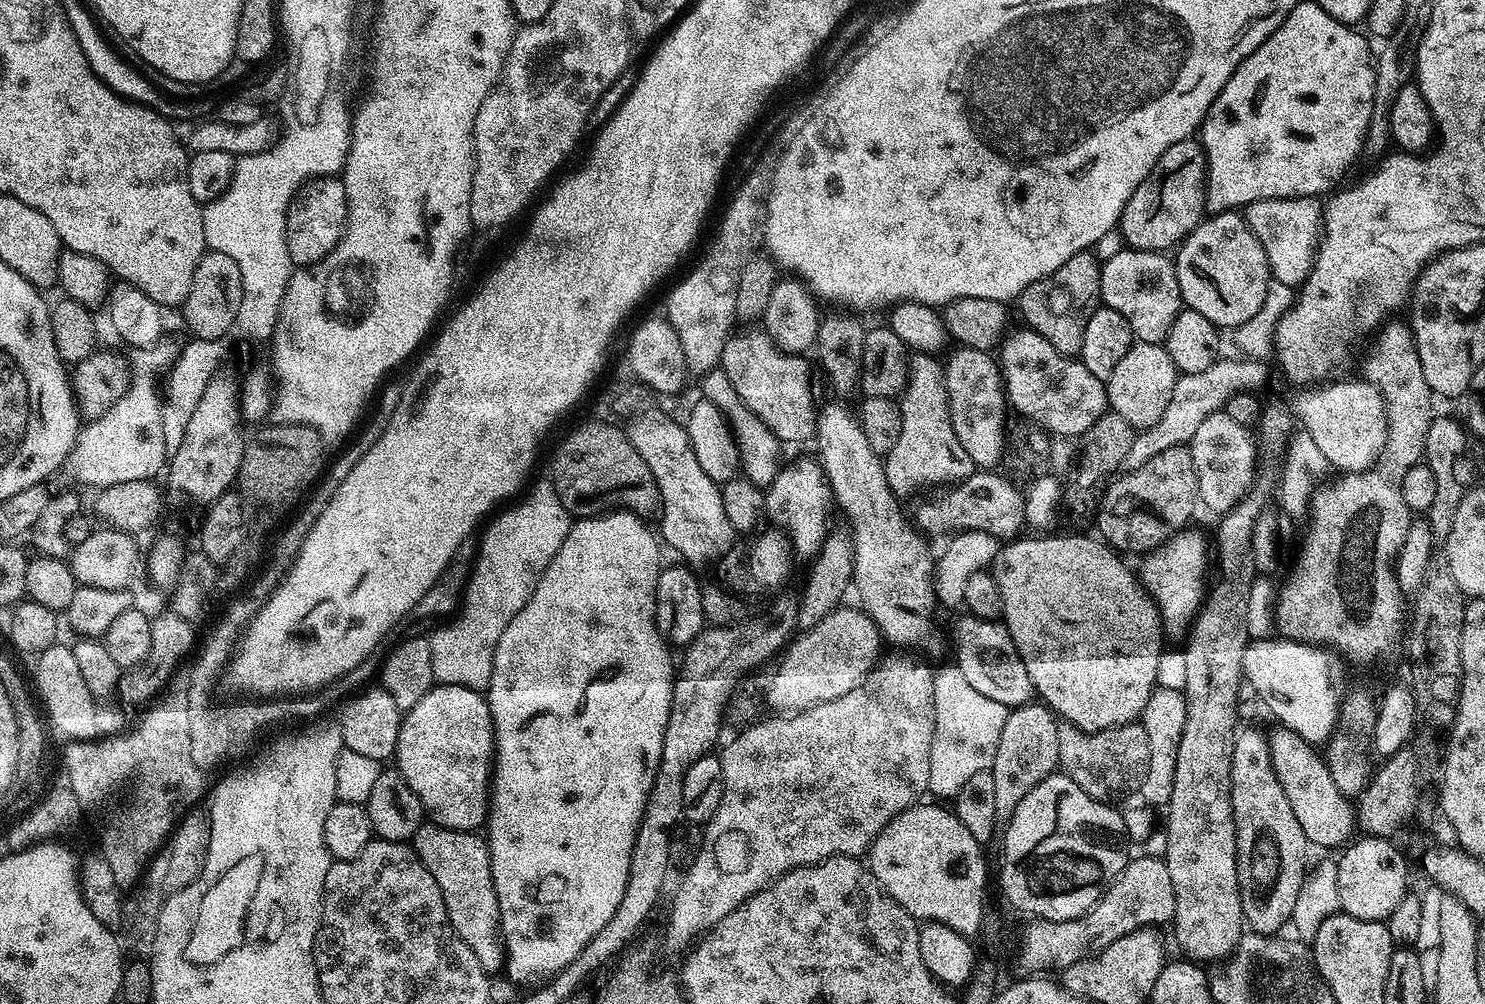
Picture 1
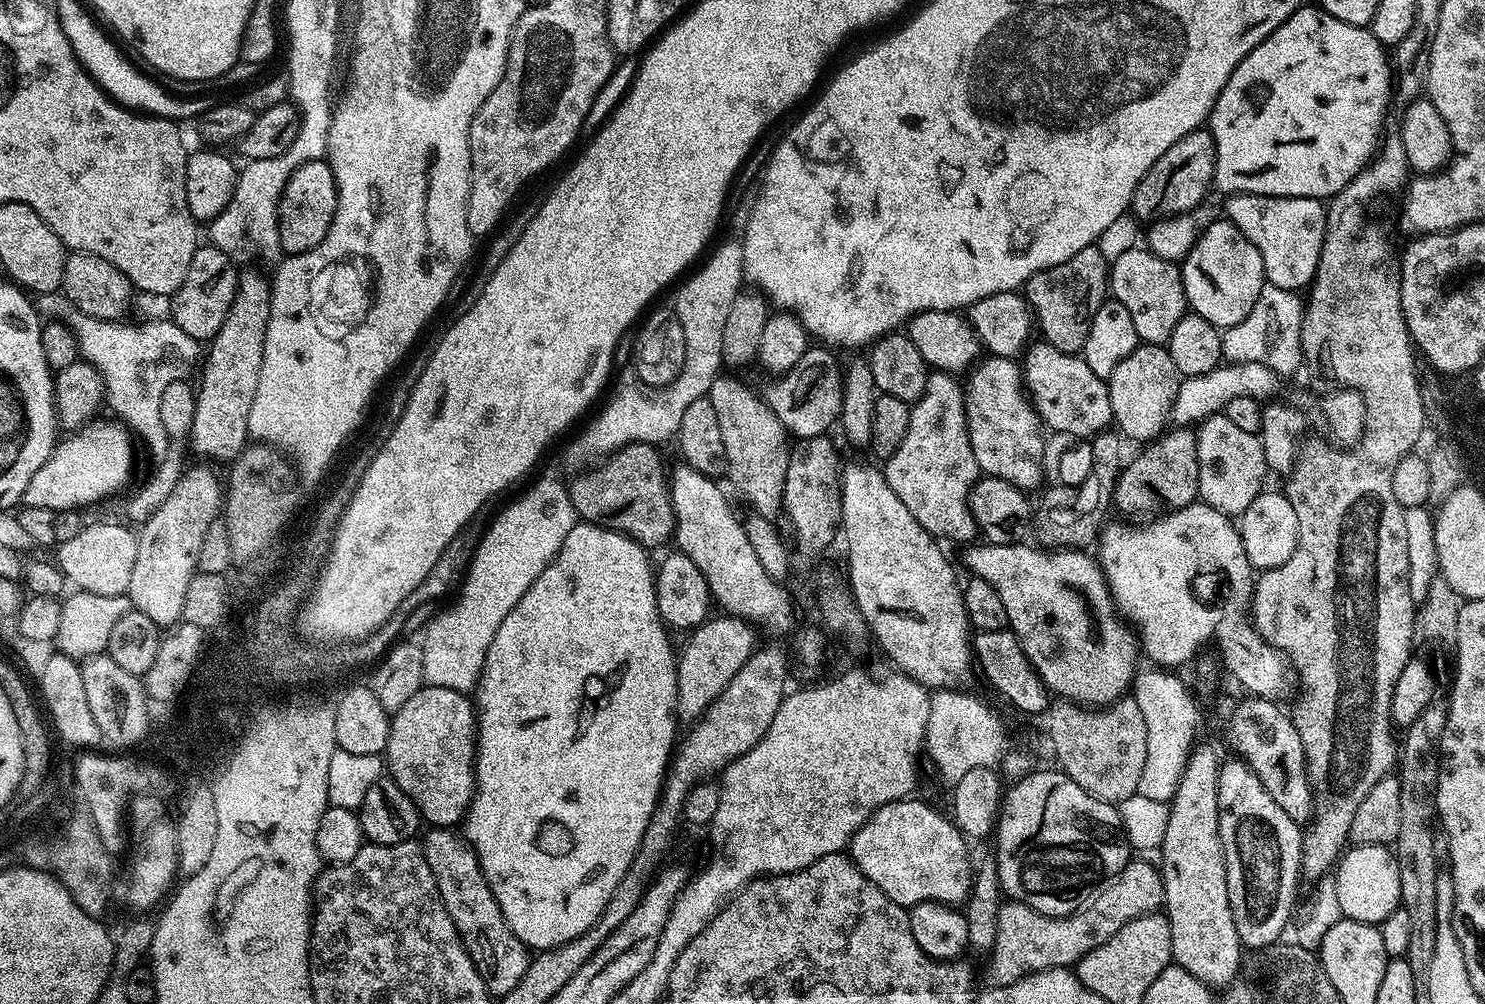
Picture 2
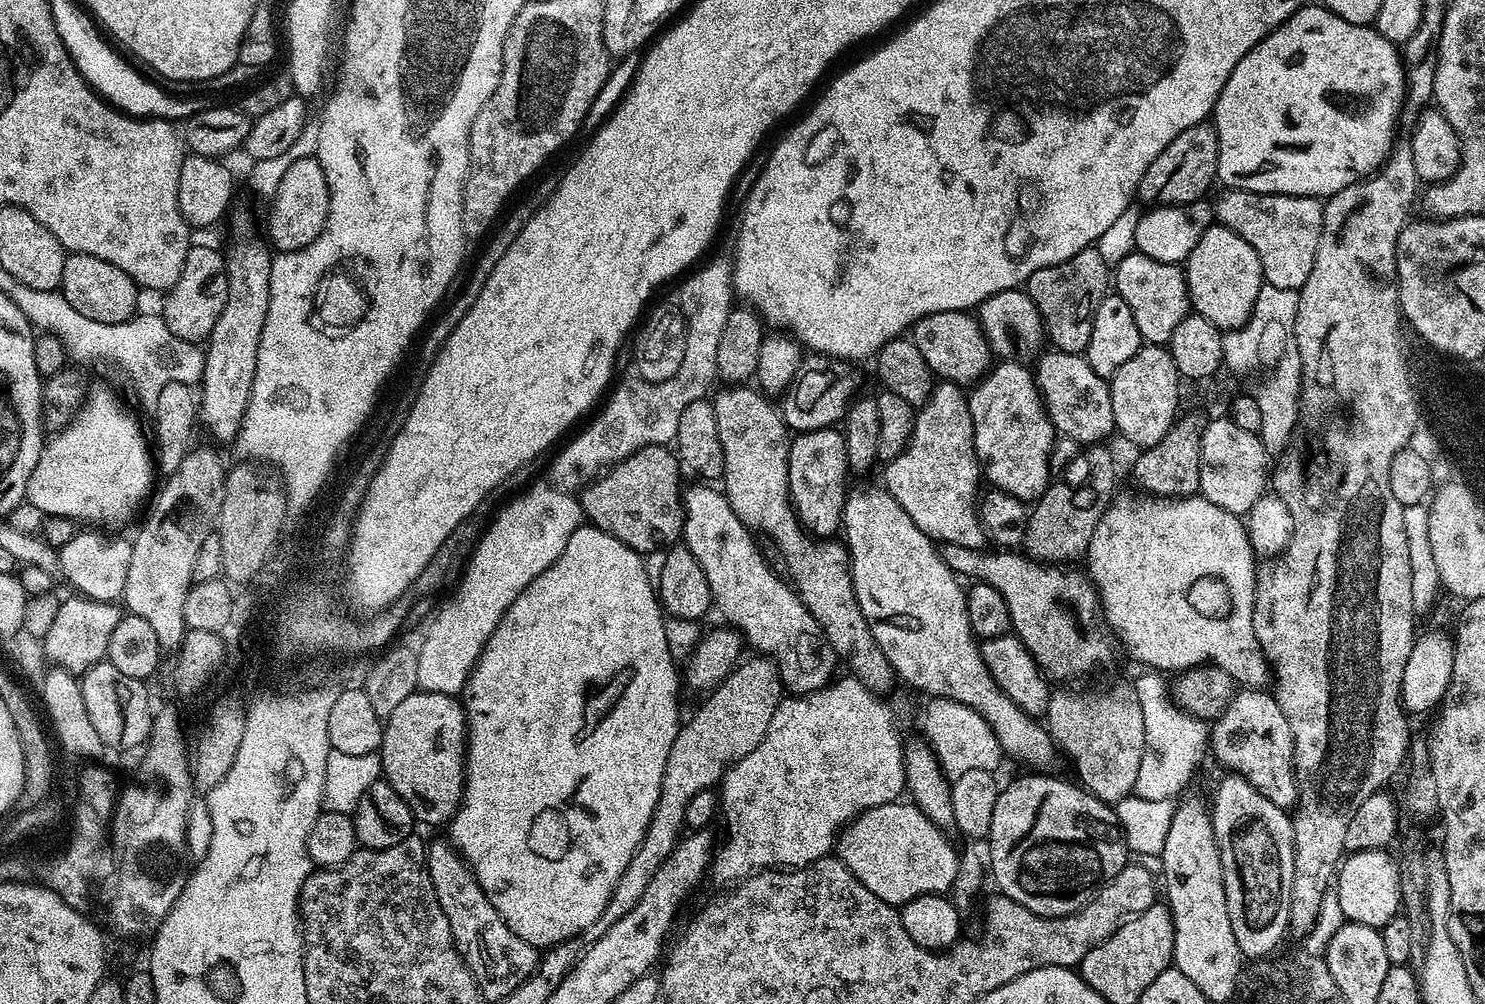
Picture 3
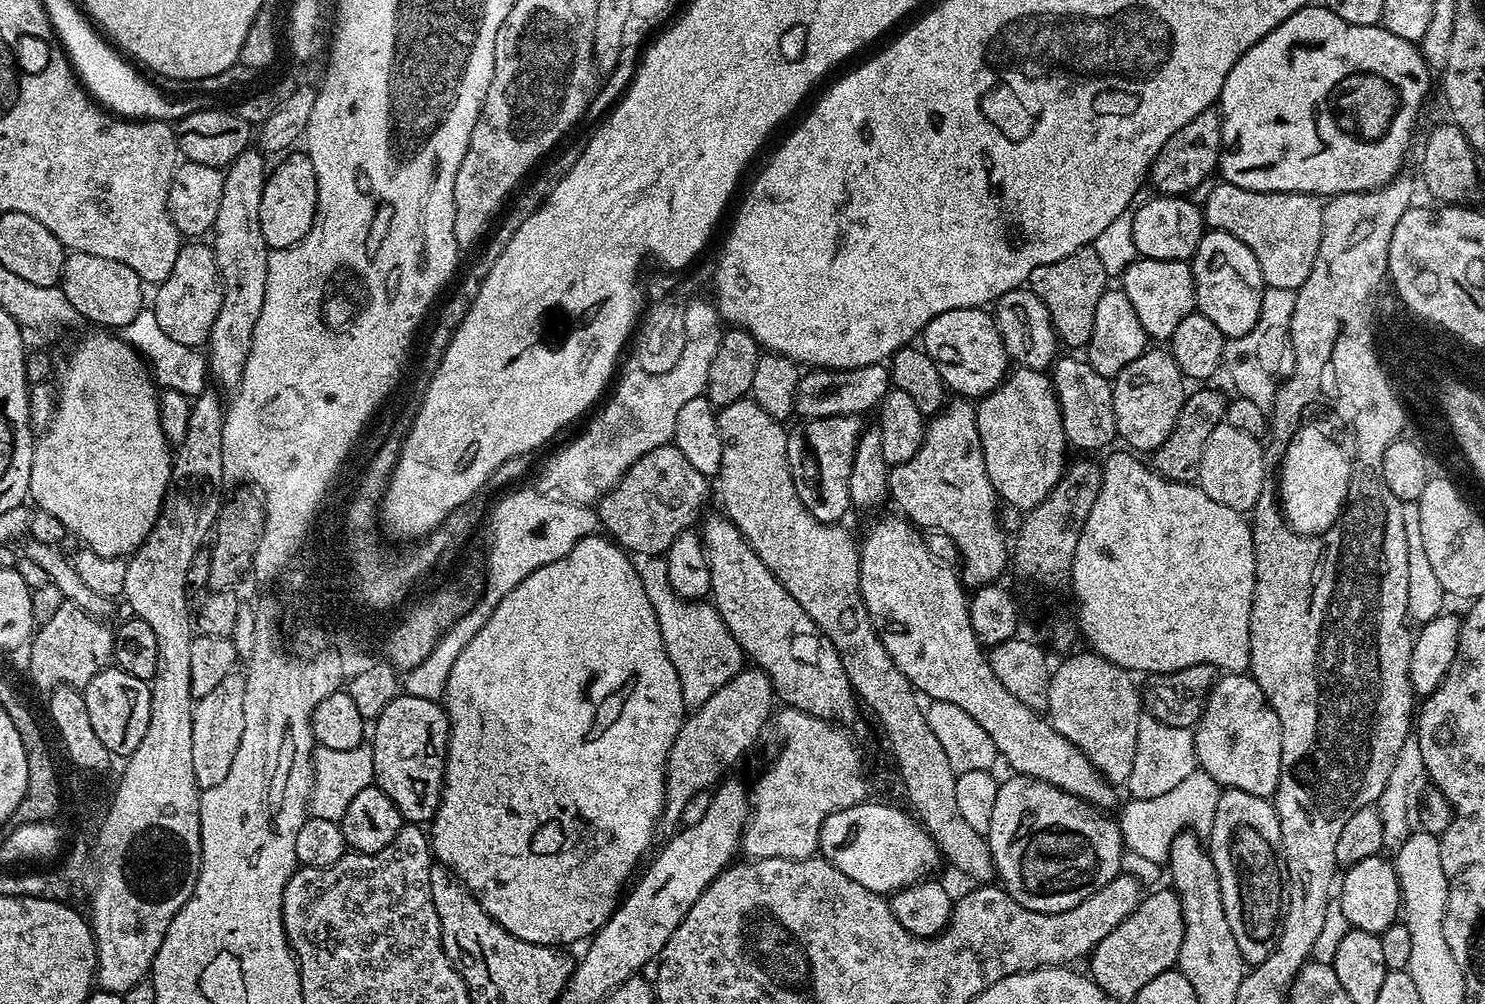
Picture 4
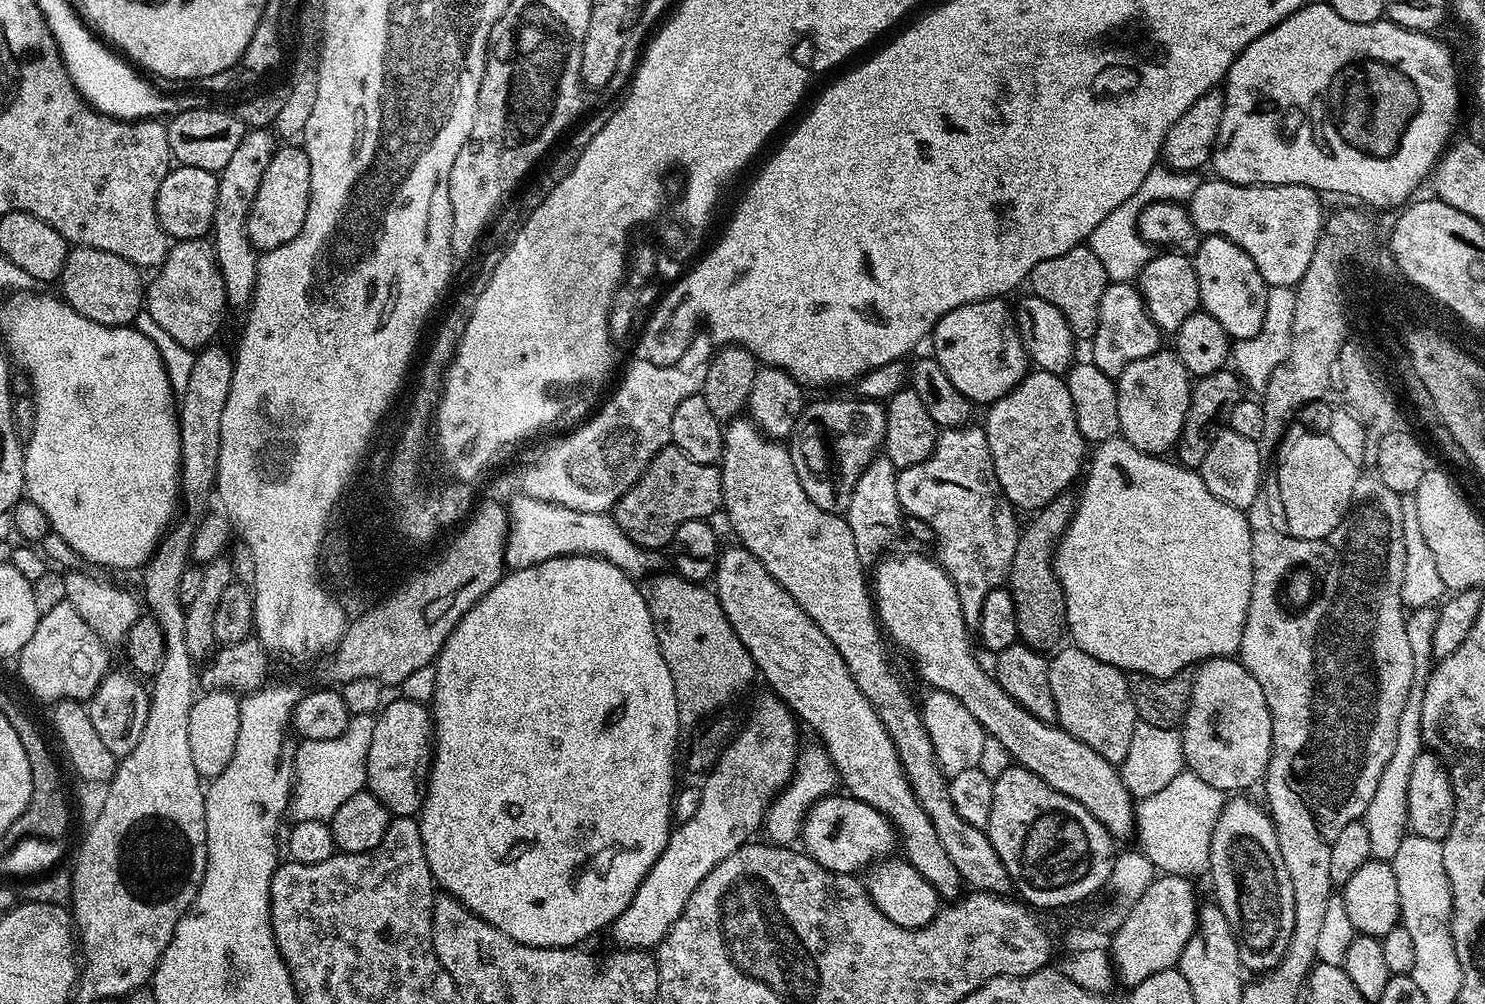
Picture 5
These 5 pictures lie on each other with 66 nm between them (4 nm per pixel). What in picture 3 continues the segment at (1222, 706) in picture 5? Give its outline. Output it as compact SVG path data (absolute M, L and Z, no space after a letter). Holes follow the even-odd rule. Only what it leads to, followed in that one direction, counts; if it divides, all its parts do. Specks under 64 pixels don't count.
M1244 688L1237 691L1211 725L1210 752L1216 755L1218 763L1228 767L1229 773L1245 776L1250 786L1254 786L1262 795L1270 798L1274 806L1288 810L1297 803L1298 789L1293 771L1295 743L1292 741L1290 724L1279 709L1278 702L1271 691L1258 688Z

